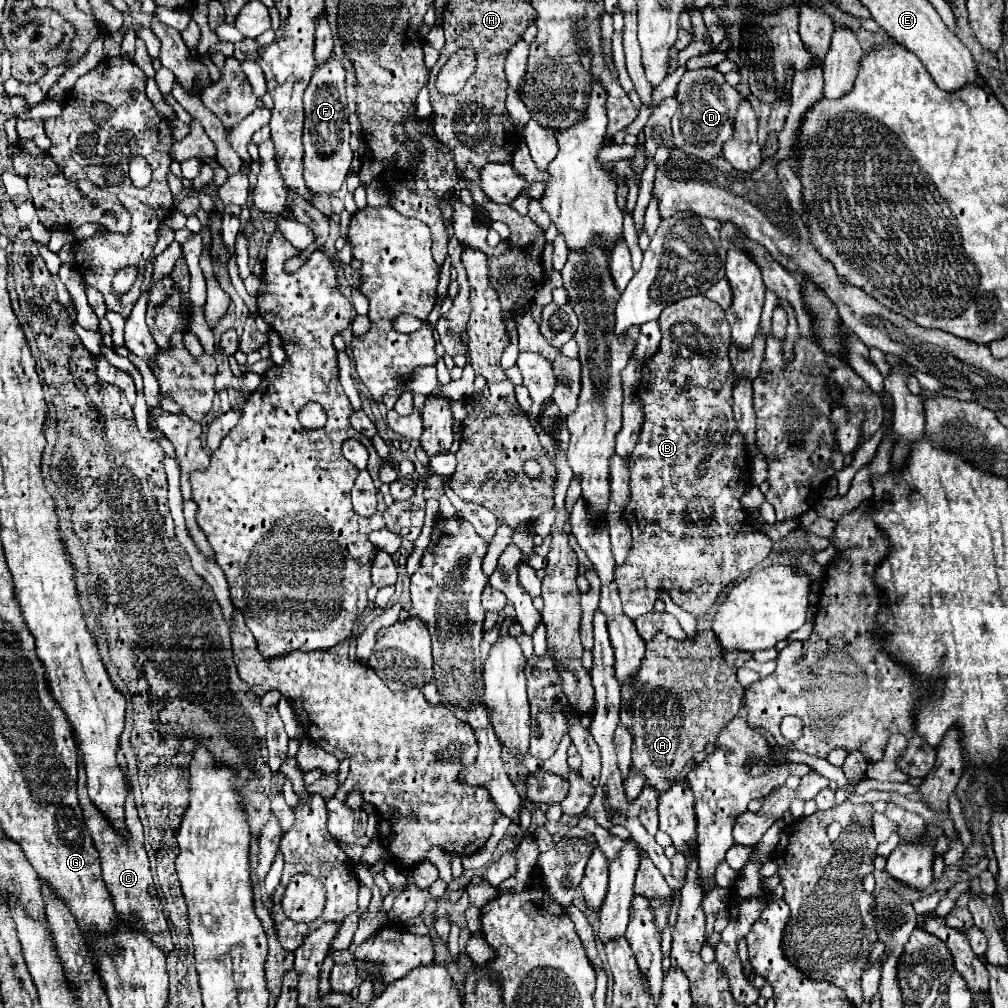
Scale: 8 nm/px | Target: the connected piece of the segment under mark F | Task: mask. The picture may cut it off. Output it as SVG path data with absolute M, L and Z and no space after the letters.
M333 54L329 60L319 64L311 76L311 84L305 90L303 104L305 104L305 130L303 130L303 144L305 144L305 156L303 156L303 178L307 186L317 194L335 194L351 166L353 150L349 146L349 108L347 108L347 96L345 96L345 66L341 60Z

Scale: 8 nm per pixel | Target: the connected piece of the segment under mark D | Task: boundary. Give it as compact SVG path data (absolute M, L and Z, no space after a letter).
M715 68L687 70L677 88L679 108L671 120L675 148L703 162L715 156L721 156L721 144L731 138L735 108L739 100L741 100L741 94L733 86L725 84L723 74L719 74Z

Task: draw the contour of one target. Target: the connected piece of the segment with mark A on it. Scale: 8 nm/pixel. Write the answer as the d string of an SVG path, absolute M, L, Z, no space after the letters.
M711 630L699 632L693 640L683 642L665 636L663 632L647 642L645 658L637 670L637 680L632 685L621 686L620 725L633 736L633 768L645 772L645 786L653 788L657 796L667 792L681 776L687 764L697 752L703 752L707 744L715 742L719 732L737 716L743 704L743 688L737 682L737 668L723 658L721 644Z

